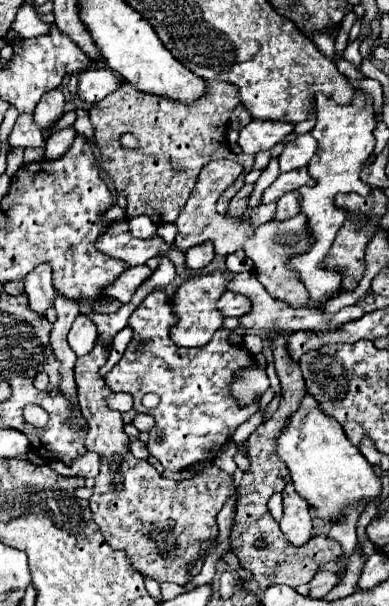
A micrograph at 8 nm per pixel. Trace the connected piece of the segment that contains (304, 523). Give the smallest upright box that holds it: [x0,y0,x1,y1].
[279,484,311,546]

